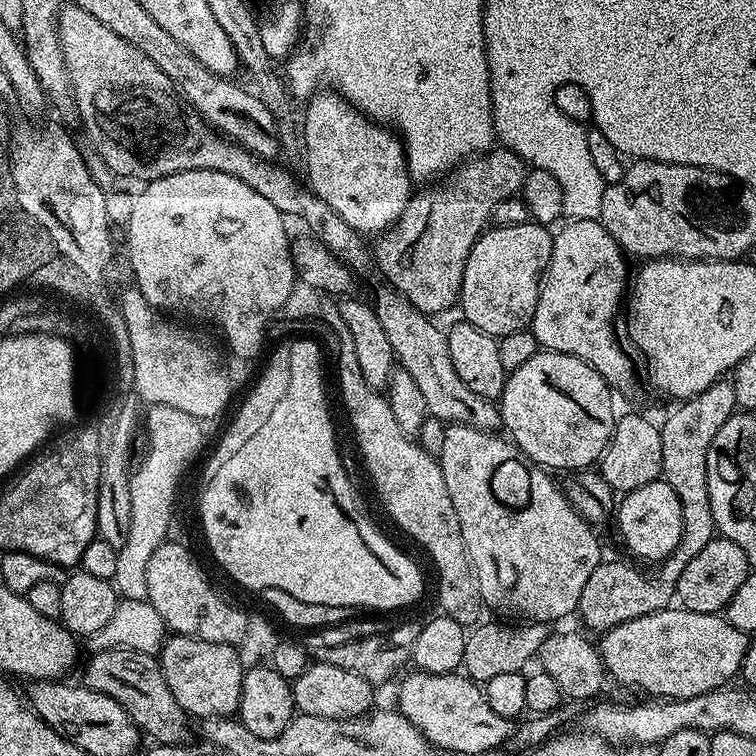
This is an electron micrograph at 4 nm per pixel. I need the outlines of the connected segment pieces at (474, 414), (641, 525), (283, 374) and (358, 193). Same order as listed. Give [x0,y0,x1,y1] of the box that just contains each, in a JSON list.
[[374,286,501,432],[614,478,682,562],[200,340,424,608],[303,90,414,234]]

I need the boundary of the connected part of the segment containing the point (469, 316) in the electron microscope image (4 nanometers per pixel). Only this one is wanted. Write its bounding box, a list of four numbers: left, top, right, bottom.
[458,222,553,338]

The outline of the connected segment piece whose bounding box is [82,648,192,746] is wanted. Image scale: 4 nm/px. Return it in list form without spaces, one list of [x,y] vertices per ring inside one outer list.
[[[102,648],[93,651],[84,668],[83,687],[106,694],[130,714],[145,737],[153,736],[156,744],[187,745],[192,732],[188,729],[190,717],[178,706],[178,698],[170,694],[166,678],[162,674],[159,659],[153,653],[139,652],[129,648]]]

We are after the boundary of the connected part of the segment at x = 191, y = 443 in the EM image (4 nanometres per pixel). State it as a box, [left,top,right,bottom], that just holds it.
[111,404,204,600]

